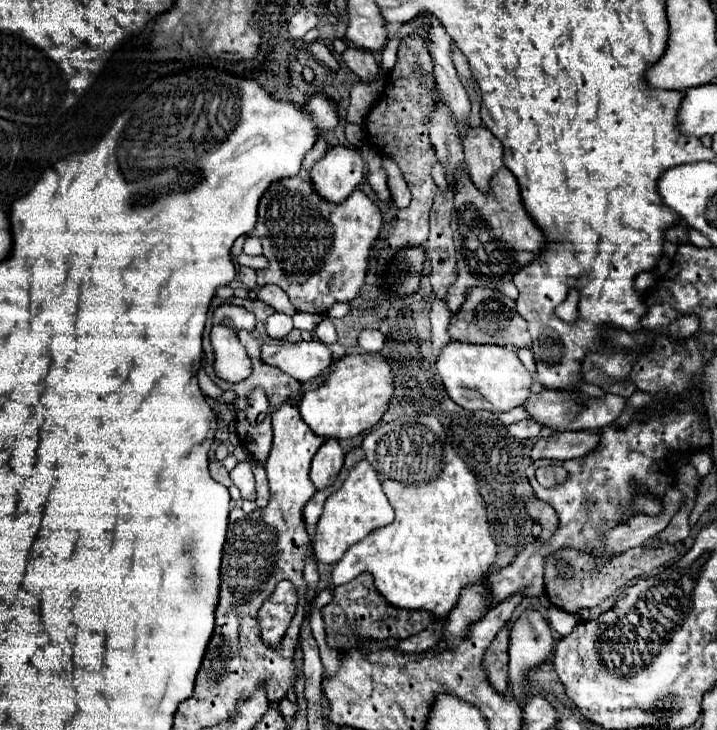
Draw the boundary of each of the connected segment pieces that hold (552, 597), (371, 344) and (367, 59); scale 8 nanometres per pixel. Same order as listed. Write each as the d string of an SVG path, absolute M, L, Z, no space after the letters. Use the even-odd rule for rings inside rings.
M635 547L635 549L629 549L625 551L623 555L617 555L615 559L611 559L611 563L607 563L603 569L597 569L595 571L595 559L589 557L587 553L583 551L575 551L575 549L561 549L557 553L553 553L551 559L547 559L547 565L545 565L545 591L547 591L547 597L549 601L567 611L567 613L577 613L579 609L591 609L595 605L599 605L601 601L605 601L607 597L615 595L621 585L627 585L627 583L633 583L635 579L639 579L641 575L653 571L661 561L659 561L661 553L655 551L655 553L647 553L645 547ZM557 561L567 561L573 569L573 577L569 581L567 575L559 575L557 571Z
M363 329L359 335L359 347L365 351L381 351L385 345L385 335L381 331Z
M347 47L341 57L343 57L343 61L345 61L351 69L357 69L357 75L359 75L363 81L369 83L369 81L373 81L373 79L377 77L379 65L377 65L377 59L373 57L373 53Z

